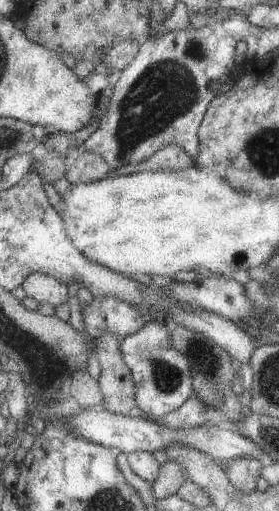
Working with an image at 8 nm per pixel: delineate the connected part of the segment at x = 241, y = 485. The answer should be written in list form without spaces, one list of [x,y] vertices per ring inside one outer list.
[[[245,456],[230,459],[224,468],[224,472],[237,489],[252,492],[257,487],[257,480],[261,476],[260,471],[263,466],[263,461]]]

